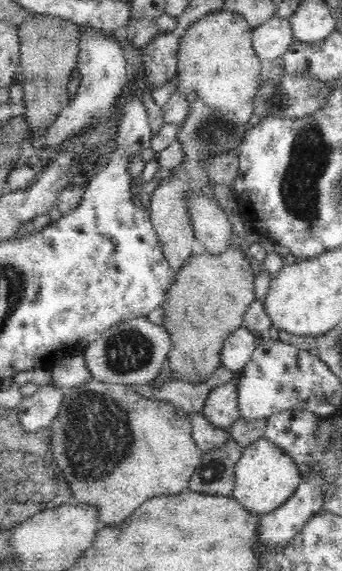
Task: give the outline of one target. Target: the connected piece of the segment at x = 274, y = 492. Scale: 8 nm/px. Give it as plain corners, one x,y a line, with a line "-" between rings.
262,436
242,449
235,465
235,484
231,495
249,512
262,516
280,508
297,491
301,481
298,464
276,444

